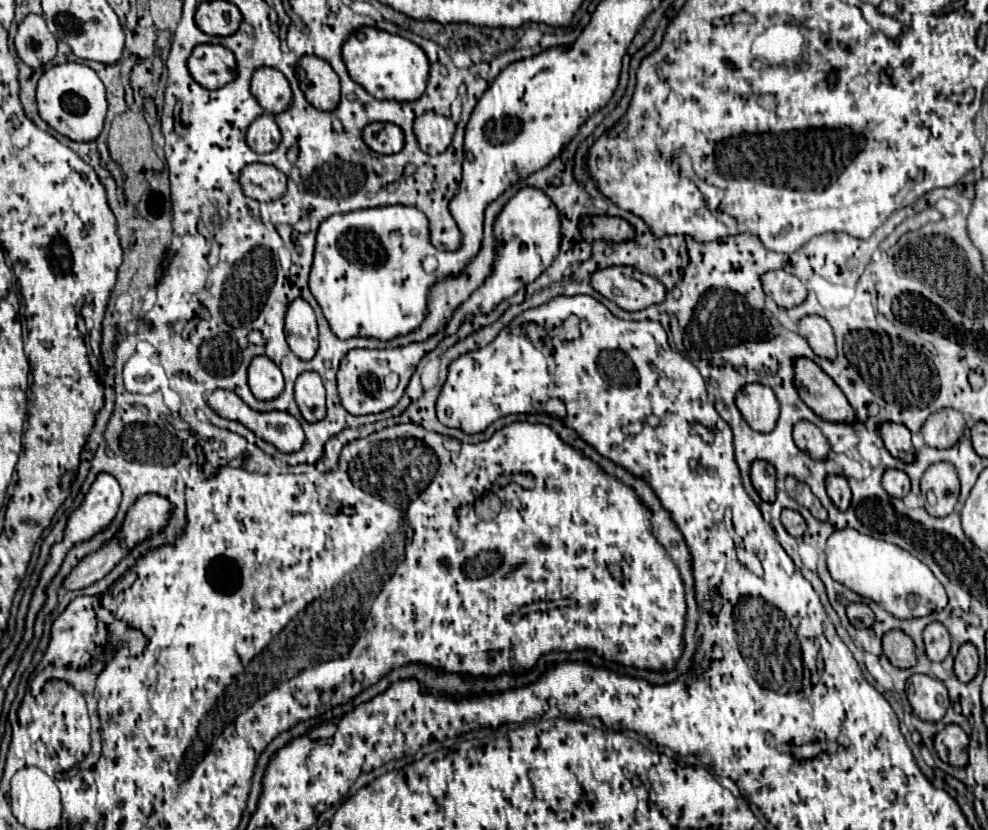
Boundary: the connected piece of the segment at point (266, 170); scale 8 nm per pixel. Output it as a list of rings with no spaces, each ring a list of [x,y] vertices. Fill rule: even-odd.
[[[248,164],[240,172],[240,186],[248,198],[258,202],[270,202],[286,192],[286,176],[274,166]]]

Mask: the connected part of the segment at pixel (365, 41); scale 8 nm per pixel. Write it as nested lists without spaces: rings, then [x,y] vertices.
[[[360,28],[348,36],[342,58],[352,80],[378,100],[412,102],[422,96],[428,80],[428,58],[420,46],[378,28]]]

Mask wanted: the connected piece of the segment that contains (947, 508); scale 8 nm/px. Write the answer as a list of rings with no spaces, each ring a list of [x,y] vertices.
[[[936,462],[930,464],[922,476],[922,494],[926,494],[926,490],[934,490],[938,502],[934,508],[928,508],[930,516],[948,516],[960,496],[960,480],[956,476],[956,468],[948,462]]]

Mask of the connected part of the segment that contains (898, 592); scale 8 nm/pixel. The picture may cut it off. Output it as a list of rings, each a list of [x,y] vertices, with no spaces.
[[[852,528],[838,530],[828,538],[826,562],[834,580],[858,592],[860,596],[874,600],[900,620],[928,616],[930,612],[946,606],[944,586],[926,564],[900,546],[892,546],[890,542],[876,540],[872,536],[862,536]]]

